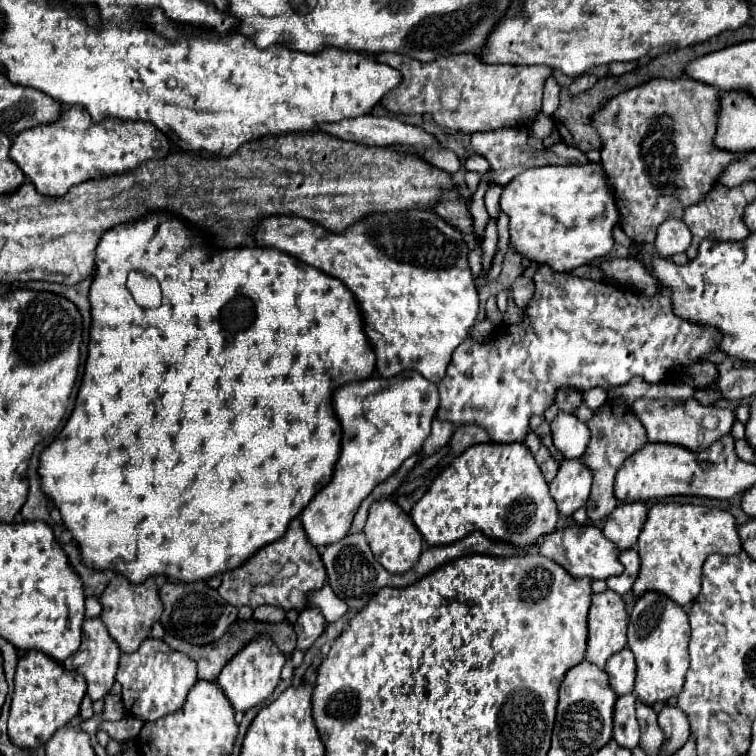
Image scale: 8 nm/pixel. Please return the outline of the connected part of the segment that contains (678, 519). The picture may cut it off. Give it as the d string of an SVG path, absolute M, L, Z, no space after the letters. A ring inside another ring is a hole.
M655 504L649 510L647 522L641 530L639 542L637 542L637 552L641 556L641 570L633 586L635 598L641 596L647 590L657 590L677 604L685 606L687 602L693 602L701 590L701 566L709 554L739 554L743 550L739 530L737 530L737 520L729 512L723 510L711 510L711 508L695 508L691 504Z

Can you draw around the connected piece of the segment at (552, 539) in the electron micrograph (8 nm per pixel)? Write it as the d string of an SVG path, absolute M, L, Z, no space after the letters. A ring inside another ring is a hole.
M575 524L569 528L555 530L553 534L547 534L539 546L539 552L559 566L563 566L573 578L593 578L593 580L607 580L609 576L617 576L623 572L623 566L619 562L619 550L609 542L603 532L593 524Z

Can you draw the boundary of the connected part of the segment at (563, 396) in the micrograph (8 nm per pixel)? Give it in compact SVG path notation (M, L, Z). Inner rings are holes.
M559 390L555 404L557 404L559 410L569 412L569 414L575 414L577 408L583 404L583 398L581 398L581 394L575 392L575 390Z

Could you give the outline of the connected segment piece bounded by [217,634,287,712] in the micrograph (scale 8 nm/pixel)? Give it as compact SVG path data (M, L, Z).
M257 634L257 638L253 638L253 642L249 642L249 646L241 650L241 654L237 654L237 658L231 658L227 662L225 670L221 670L217 678L217 684L221 686L233 708L245 712L273 694L285 662L287 662L285 654L281 654L281 650L277 650L277 646L273 646L273 642L267 640L267 634Z

